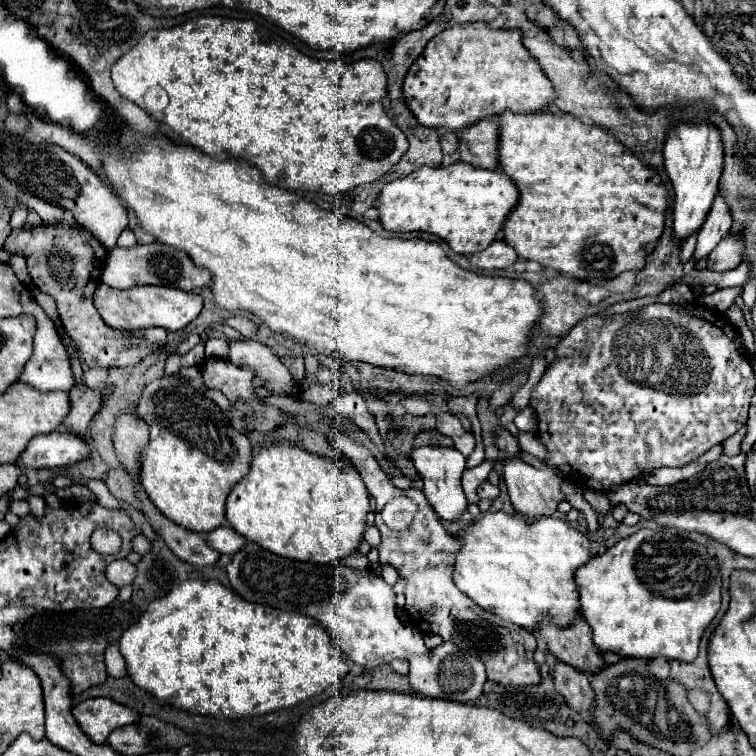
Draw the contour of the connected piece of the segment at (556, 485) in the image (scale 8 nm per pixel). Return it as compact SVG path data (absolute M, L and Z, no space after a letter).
M508 460L504 464L504 480L506 480L506 486L508 486L508 494L510 494L510 502L516 510L516 514L522 514L528 518L528 522L534 522L538 518L544 518L544 516L552 516L558 508L558 504L562 500L566 500L566 496L562 494L560 490L560 484L562 484L562 476L558 470L554 468L542 468L542 470L536 470L528 464L524 464L522 460Z

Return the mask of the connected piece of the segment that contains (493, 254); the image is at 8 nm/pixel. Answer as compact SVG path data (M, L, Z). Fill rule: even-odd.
M504 240L492 242L486 250L476 252L470 262L476 268L488 268L488 270L498 270L498 268L508 268L518 260L518 254L512 246L508 246Z

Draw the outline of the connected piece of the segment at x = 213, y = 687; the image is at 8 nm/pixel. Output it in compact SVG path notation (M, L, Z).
M186 580L174 586L166 596L150 602L142 618L122 634L118 648L126 660L128 676L138 688L180 710L230 720L292 708L338 684L348 674L344 658L316 620L252 604L212 580Z

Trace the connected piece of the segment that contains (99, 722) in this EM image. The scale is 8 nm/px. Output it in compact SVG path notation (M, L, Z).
M102 696L76 704L72 708L72 714L84 734L88 734L88 738L92 738L96 744L104 744L112 730L138 720L138 712L134 708L122 706Z

